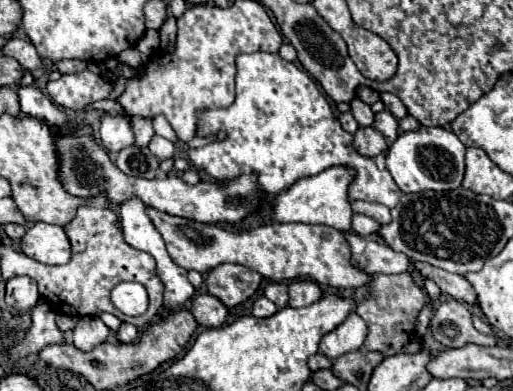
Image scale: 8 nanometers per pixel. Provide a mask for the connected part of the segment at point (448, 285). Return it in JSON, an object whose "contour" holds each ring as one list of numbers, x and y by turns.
{"contour":[[413,262,413,266,415,266,415,270,419,270,419,274,425,280,433,280,441,288,441,292,453,296,455,300,465,300,469,304,475,304,477,302,477,296,475,296,473,286,463,276,445,272,443,268,437,268,437,266,431,266,431,264]]}

